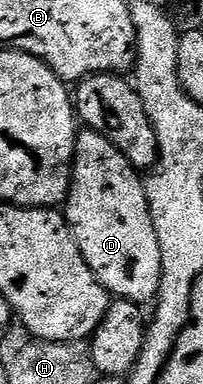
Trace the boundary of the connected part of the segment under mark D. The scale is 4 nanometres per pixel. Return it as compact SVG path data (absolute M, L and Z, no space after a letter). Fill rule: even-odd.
M83 128L76 139L64 216L92 275L96 275L107 293L141 306L157 298L162 282L162 256L143 178L115 145L88 128Z

